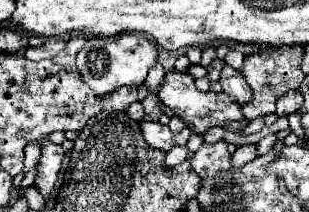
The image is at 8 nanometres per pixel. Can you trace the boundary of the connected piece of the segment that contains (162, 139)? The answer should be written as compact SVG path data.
M143 121L141 133L143 133L143 139L149 147L159 149L163 153L171 151L175 145L185 145L191 135L189 129L183 129L181 133L173 133L167 125L161 125L159 121Z

